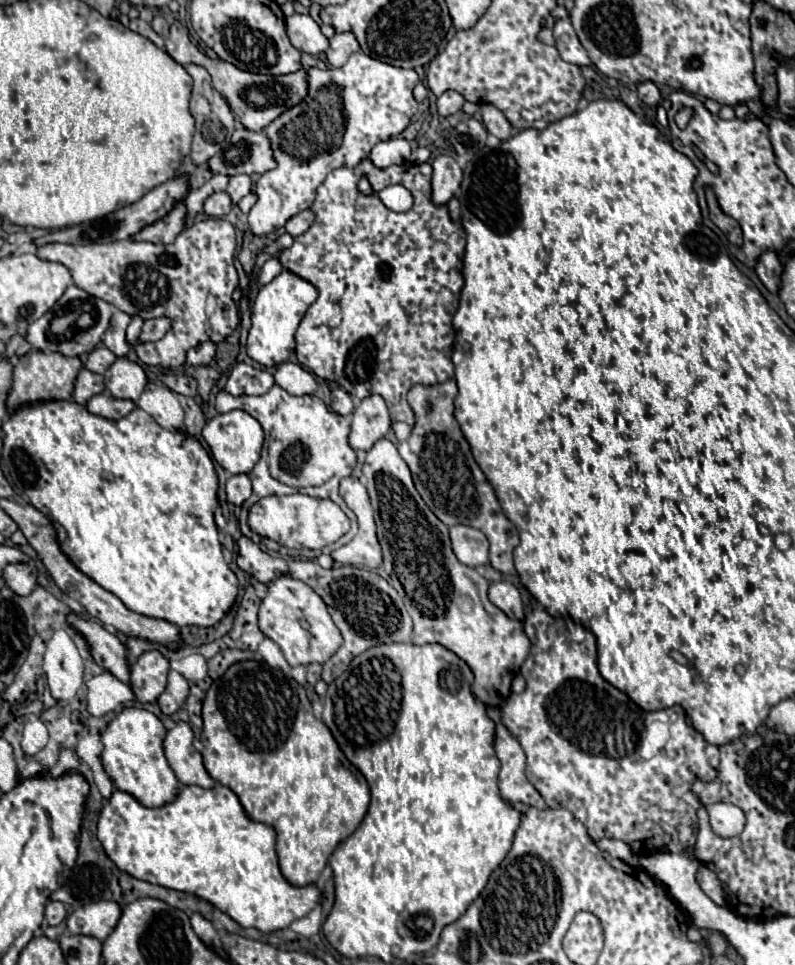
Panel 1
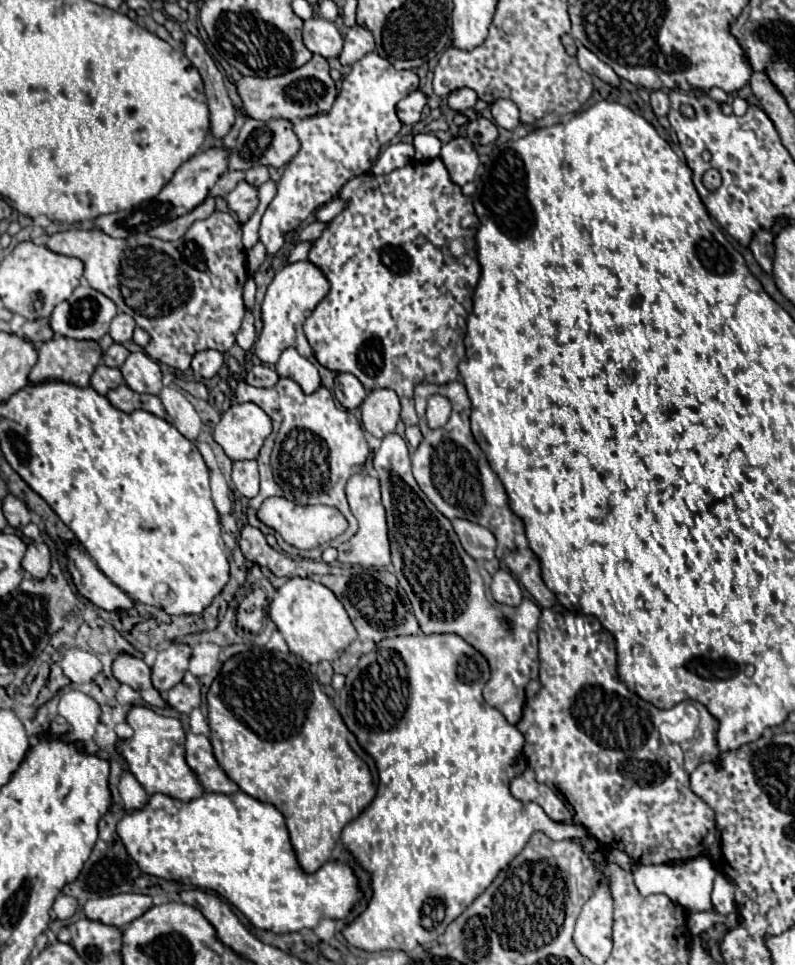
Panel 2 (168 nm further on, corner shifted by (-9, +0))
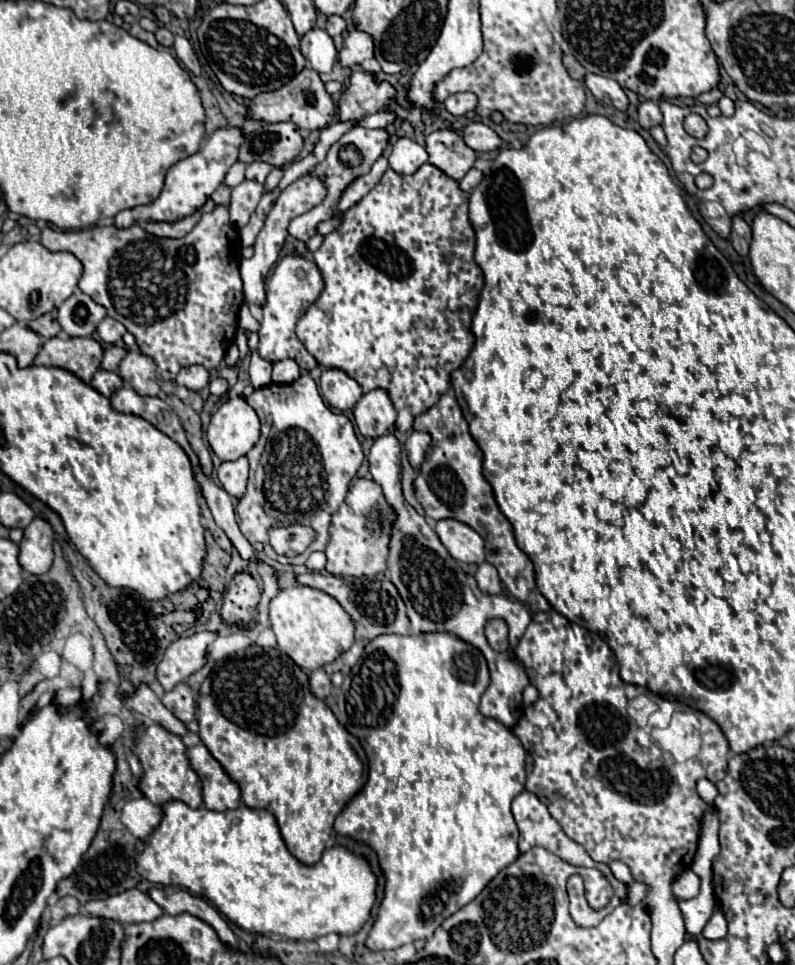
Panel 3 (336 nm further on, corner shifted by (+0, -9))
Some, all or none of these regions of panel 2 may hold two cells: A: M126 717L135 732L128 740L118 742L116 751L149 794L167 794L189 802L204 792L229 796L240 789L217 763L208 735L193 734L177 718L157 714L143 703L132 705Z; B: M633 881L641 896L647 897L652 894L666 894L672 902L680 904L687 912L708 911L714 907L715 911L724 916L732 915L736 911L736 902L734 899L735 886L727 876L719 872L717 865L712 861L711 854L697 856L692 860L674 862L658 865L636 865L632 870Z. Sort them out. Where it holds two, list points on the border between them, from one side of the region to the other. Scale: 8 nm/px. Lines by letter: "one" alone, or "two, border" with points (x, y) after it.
A: two, border (187, 730), (185, 732), (185, 760), (205, 791)
B: two, border (719, 872), (711, 884), (710, 901), (712, 906)

